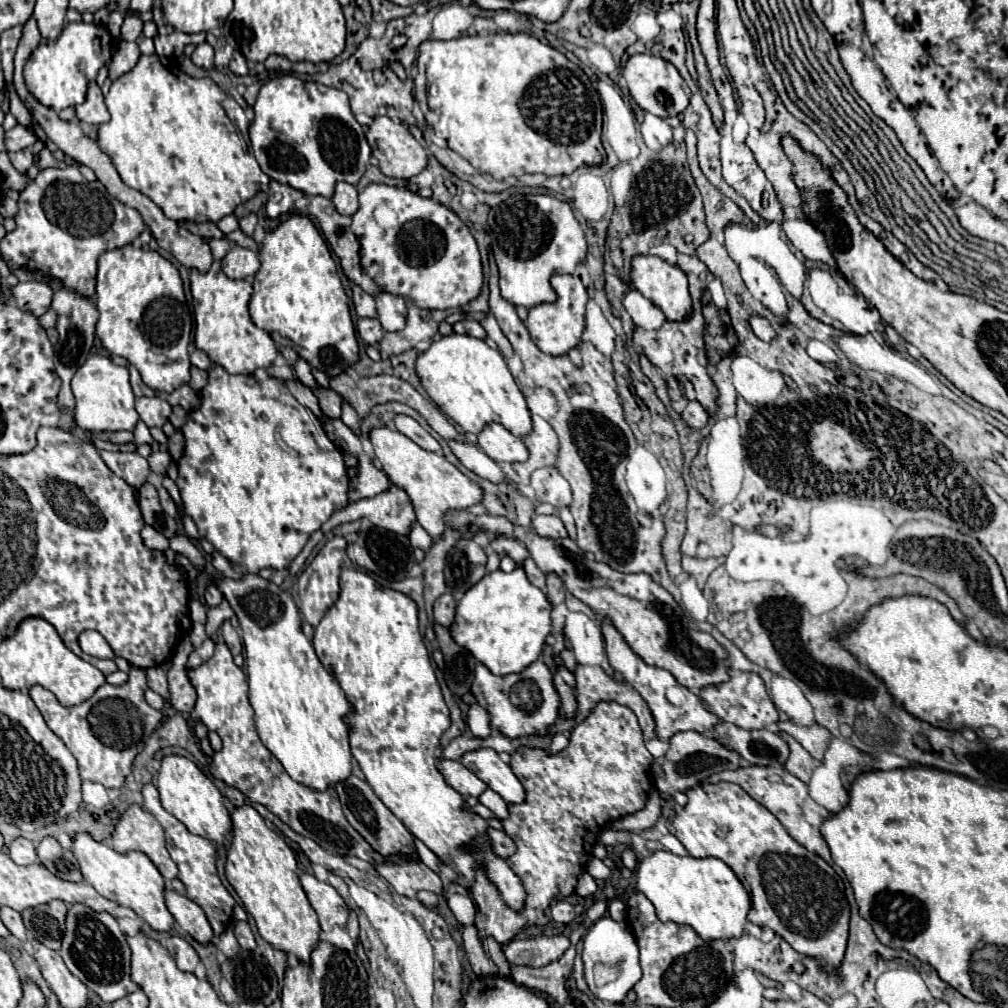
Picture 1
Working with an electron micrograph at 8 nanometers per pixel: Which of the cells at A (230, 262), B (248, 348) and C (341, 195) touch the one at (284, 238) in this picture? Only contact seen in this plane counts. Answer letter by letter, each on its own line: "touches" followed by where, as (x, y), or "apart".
A: touches (259, 266)
B: touches (249, 312)
C: apart

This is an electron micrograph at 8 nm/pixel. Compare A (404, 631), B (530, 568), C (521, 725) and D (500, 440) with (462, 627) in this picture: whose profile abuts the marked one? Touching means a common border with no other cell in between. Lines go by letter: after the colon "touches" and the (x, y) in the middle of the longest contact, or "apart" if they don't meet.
A: apart
B: touches (530, 581)
C: touches (489, 669)
D: apart

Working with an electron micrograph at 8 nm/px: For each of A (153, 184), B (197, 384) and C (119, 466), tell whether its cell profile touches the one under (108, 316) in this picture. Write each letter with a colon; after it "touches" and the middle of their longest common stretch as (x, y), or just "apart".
A: apart
B: touches (190, 374)
C: apart

